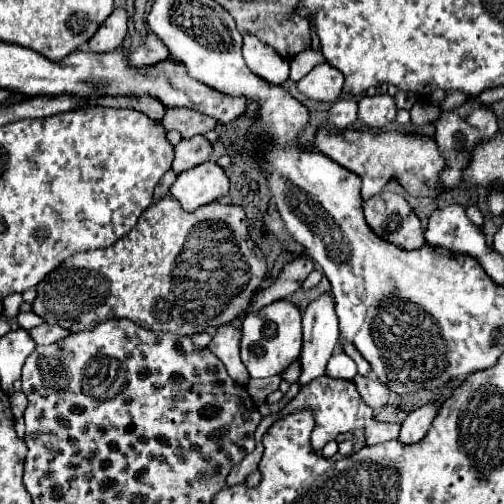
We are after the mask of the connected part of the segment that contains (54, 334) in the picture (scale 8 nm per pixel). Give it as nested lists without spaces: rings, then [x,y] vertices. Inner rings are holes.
[[[41,324],[29,330],[29,336],[35,340],[35,344],[51,344],[55,340],[65,338],[69,332],[63,330],[61,326],[51,326],[51,324]]]

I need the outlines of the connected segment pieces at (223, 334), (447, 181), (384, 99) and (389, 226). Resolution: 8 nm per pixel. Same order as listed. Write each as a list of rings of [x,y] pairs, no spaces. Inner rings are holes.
[[[219,326],[207,348],[225,364],[229,376],[237,384],[247,386],[249,374],[247,374],[247,368],[243,366],[241,356],[239,356],[239,340],[241,340],[241,332],[237,328]]]
[[[469,98],[463,106],[451,110],[451,112],[443,112],[443,116],[435,122],[435,128],[437,128],[437,134],[435,134],[435,142],[437,142],[437,148],[439,152],[443,154],[445,158],[445,166],[441,170],[441,184],[443,184],[443,190],[451,190],[455,188],[459,182],[463,182],[463,174],[465,174],[465,168],[469,166],[471,162],[471,156],[473,156],[473,150],[483,144],[483,142],[489,142],[499,126],[497,126],[497,118],[495,114],[481,106],[479,102],[475,102],[473,98]]]
[[[363,96],[359,100],[359,122],[369,128],[383,128],[393,122],[397,106],[391,96]]]
[[[379,192],[363,202],[367,224],[381,238],[405,248],[415,250],[425,244],[425,232],[419,216],[409,210],[403,196],[395,192]]]

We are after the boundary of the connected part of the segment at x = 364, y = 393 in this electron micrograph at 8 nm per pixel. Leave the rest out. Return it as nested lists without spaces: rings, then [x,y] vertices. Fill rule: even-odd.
[[[357,374],[353,378],[363,402],[369,408],[383,408],[389,402],[389,388],[385,384],[381,384],[375,376],[361,376]]]

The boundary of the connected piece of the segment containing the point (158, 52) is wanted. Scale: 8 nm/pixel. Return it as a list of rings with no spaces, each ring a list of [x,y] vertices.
[[[149,34],[147,42],[141,44],[133,54],[127,56],[127,64],[133,66],[133,68],[143,70],[143,68],[159,64],[159,62],[163,62],[167,58],[169,58],[167,48],[161,44],[161,40],[155,34]]]

